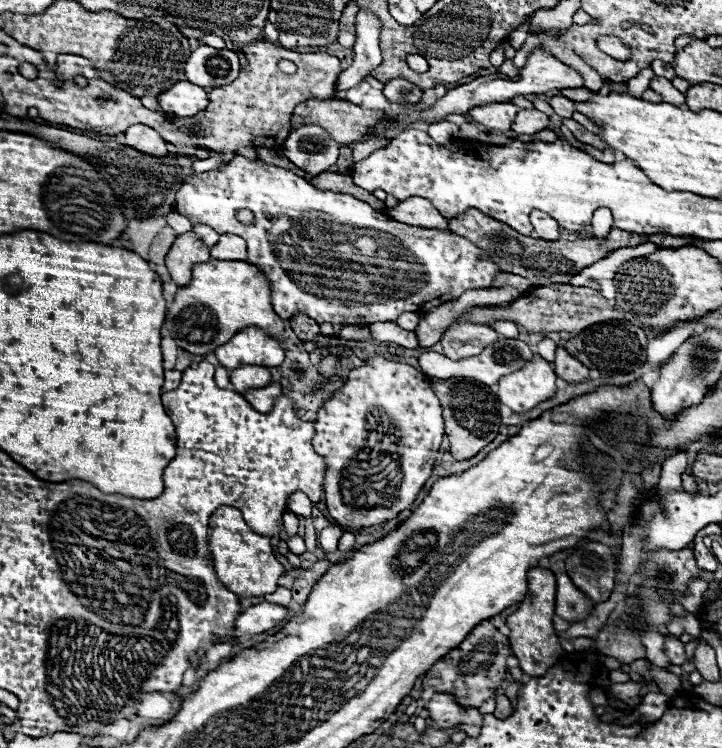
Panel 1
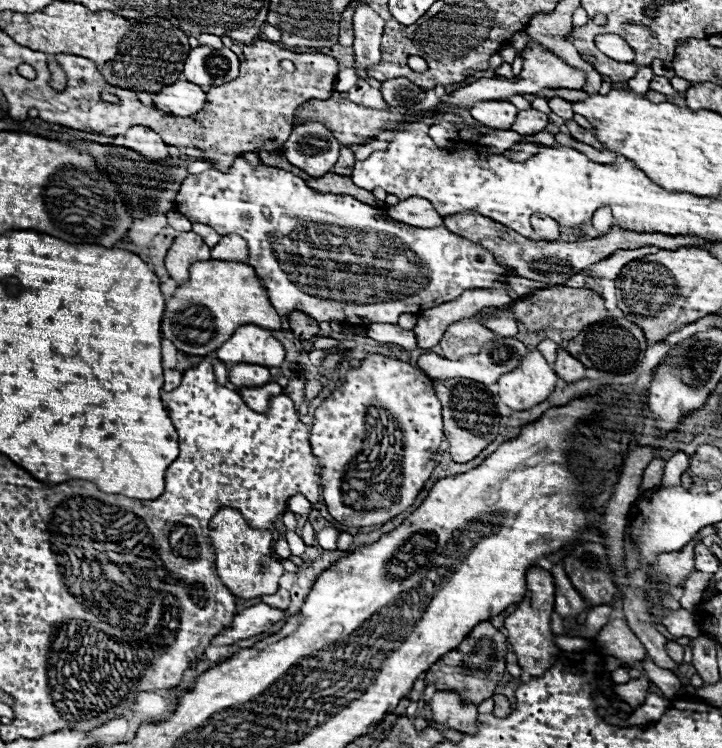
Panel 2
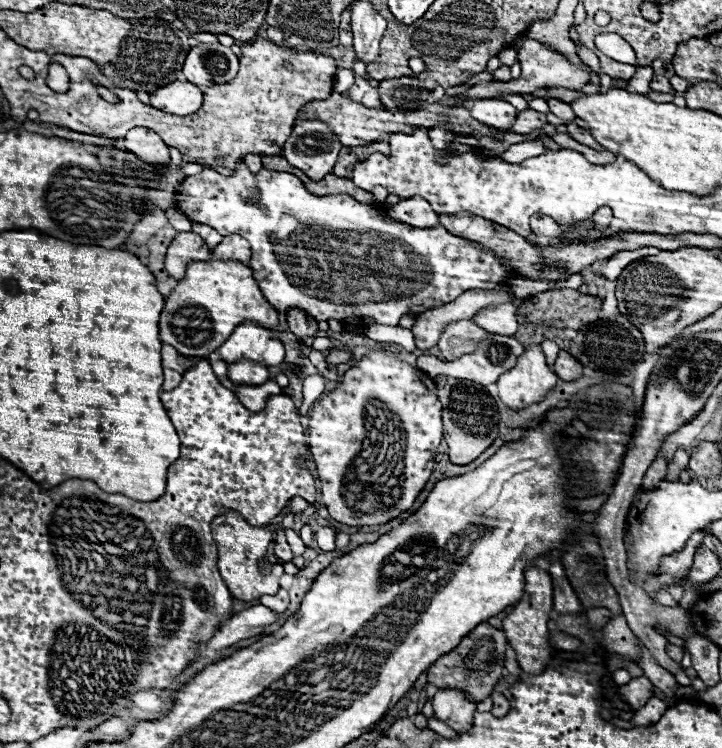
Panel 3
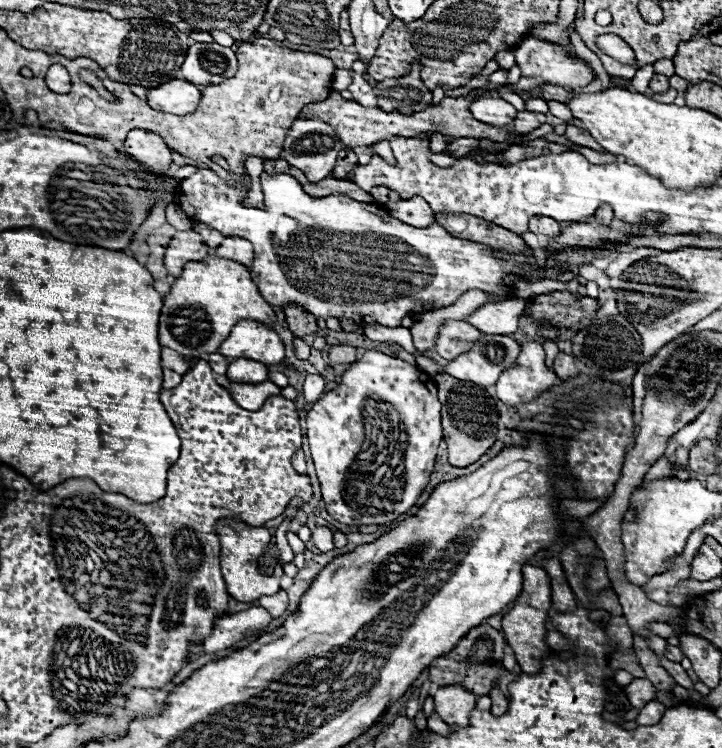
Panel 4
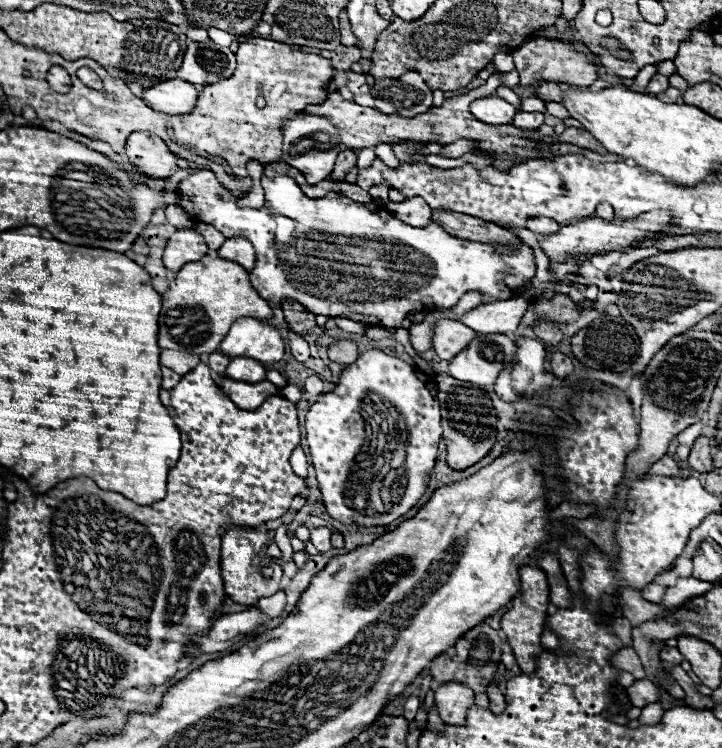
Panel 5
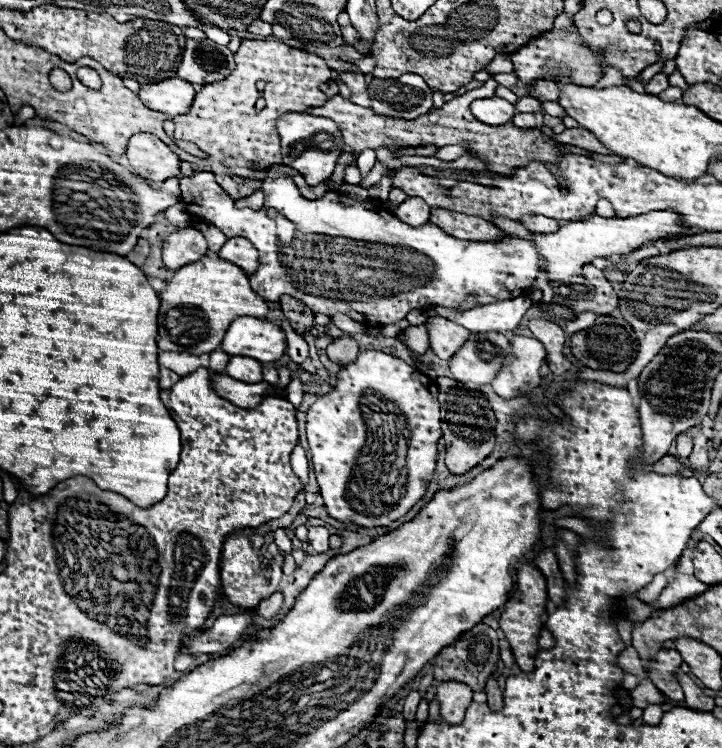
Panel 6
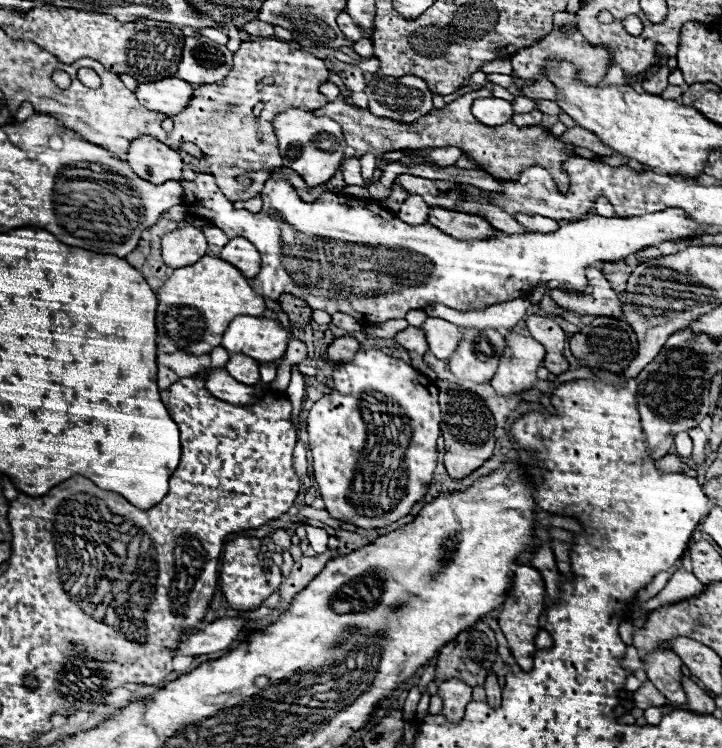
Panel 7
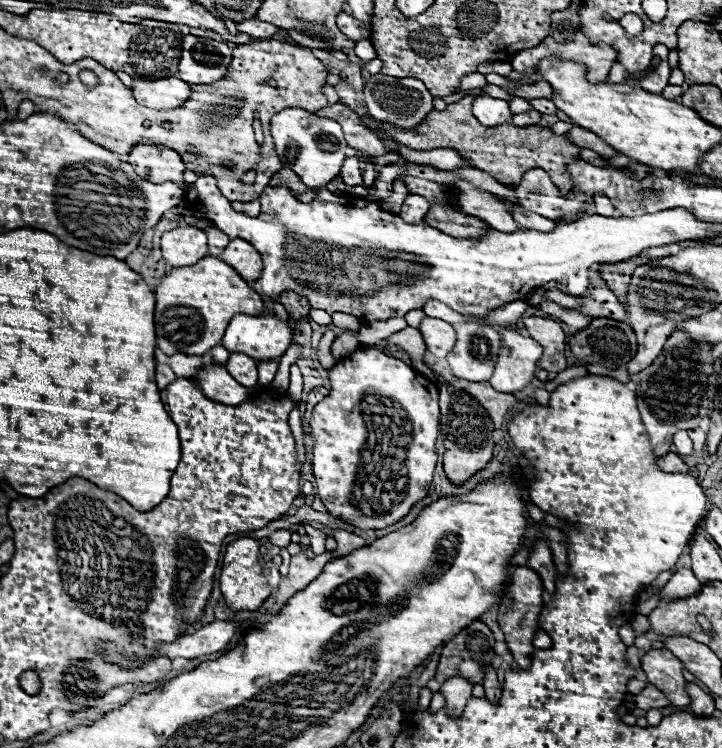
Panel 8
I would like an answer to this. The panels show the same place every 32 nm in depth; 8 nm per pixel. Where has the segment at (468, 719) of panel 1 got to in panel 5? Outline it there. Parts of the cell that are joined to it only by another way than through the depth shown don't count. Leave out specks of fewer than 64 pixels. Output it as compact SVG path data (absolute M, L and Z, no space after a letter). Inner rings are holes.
M442 684L436 690L436 706L440 718L446 724L462 726L466 722L466 712L474 704L474 692L464 688L464 684Z

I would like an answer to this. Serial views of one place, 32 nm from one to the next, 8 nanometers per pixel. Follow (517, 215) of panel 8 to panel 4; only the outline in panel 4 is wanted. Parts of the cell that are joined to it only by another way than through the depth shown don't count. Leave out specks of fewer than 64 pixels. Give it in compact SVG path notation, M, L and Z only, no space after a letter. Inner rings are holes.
M532 216L528 222L530 232L534 234L544 234L544 236L558 236L560 234L560 224L552 218L546 216Z

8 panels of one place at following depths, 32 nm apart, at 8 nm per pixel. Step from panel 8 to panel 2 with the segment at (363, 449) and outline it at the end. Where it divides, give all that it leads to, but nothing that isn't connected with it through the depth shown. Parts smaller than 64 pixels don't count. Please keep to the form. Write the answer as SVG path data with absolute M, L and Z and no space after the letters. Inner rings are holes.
M368 354L358 368L350 368L338 386L314 412L310 446L320 460L322 498L334 520L346 526L376 526L408 510L434 470L434 456L442 442L442 406L432 380L406 362L382 354Z

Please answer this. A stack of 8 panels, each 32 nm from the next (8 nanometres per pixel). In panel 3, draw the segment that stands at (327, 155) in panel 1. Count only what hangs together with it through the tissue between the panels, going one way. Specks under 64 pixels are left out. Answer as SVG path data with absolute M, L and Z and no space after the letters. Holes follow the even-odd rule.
M296 120L292 134L282 146L282 154L310 180L322 180L332 172L342 144L320 120Z

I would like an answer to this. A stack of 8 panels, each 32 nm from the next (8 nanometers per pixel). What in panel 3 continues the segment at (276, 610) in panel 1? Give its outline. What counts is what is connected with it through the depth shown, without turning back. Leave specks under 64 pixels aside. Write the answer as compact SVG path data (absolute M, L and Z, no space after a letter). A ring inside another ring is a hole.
M262 604L252 606L248 610L242 610L242 612L234 614L232 618L228 618L224 624L220 624L220 628L214 632L212 640L208 640L206 648L222 650L222 648L228 648L228 646L236 644L238 640L246 640L250 636L258 636L276 618L278 618L278 614L270 612Z

